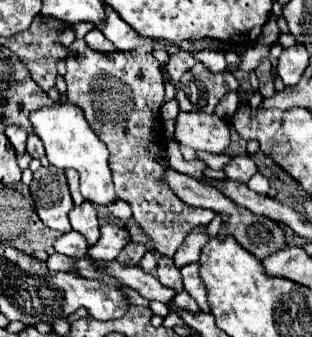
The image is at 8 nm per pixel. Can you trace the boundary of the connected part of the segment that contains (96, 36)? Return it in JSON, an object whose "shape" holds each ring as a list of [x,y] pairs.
{"shape":[[[99,29],[89,31],[89,33],[85,35],[85,41],[87,41],[87,45],[89,45],[91,49],[95,49],[95,51],[105,51],[105,53],[115,51],[115,45],[111,45],[111,41],[107,41]]]}

